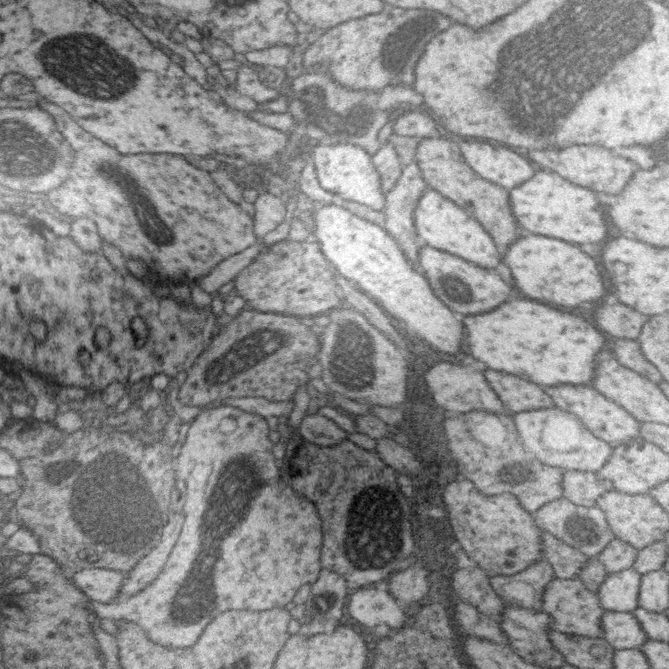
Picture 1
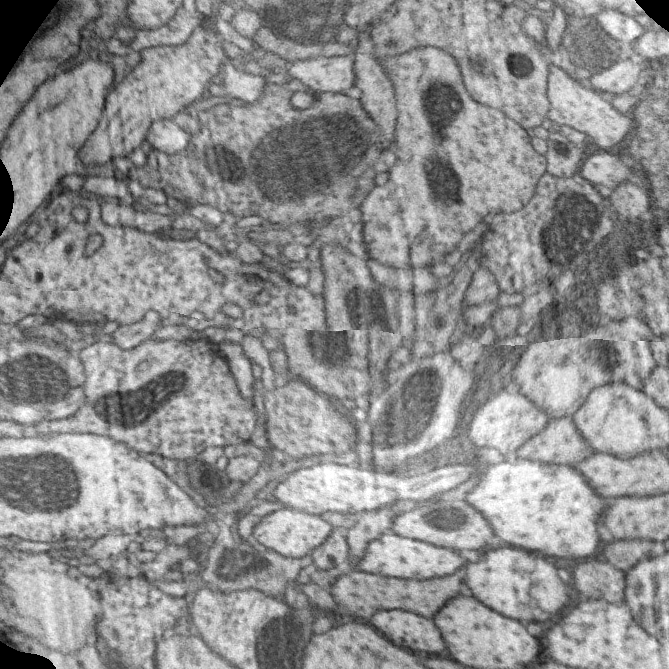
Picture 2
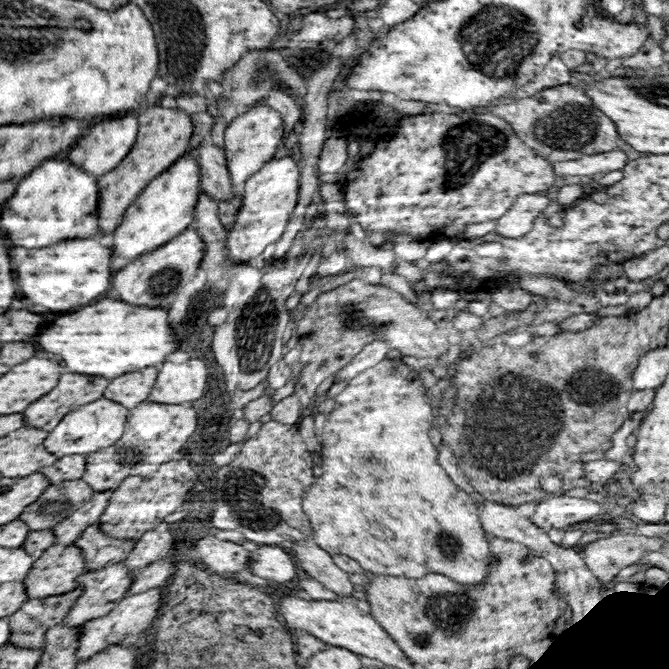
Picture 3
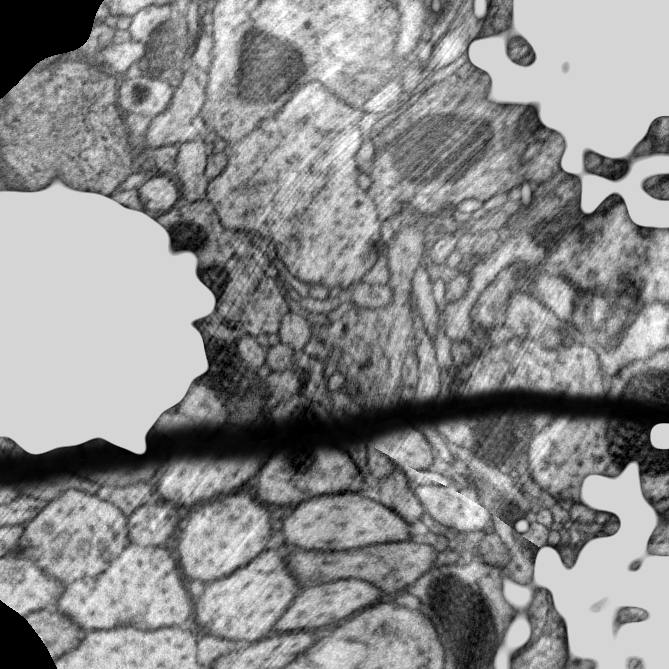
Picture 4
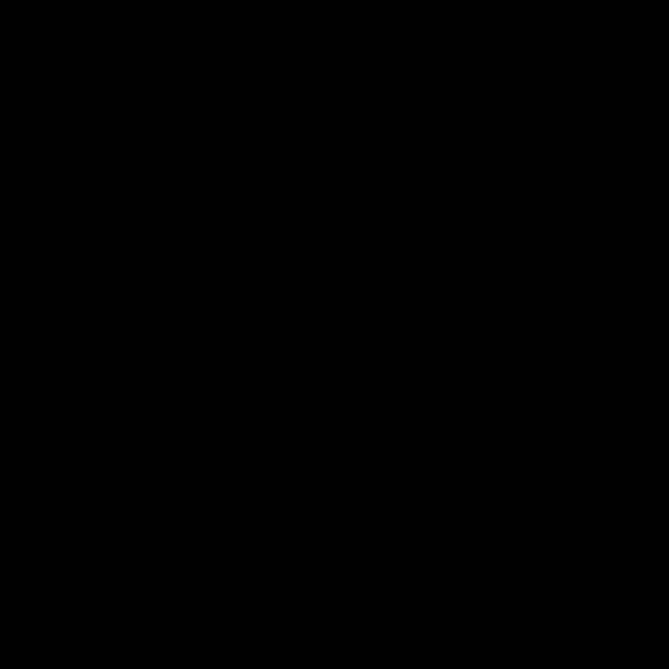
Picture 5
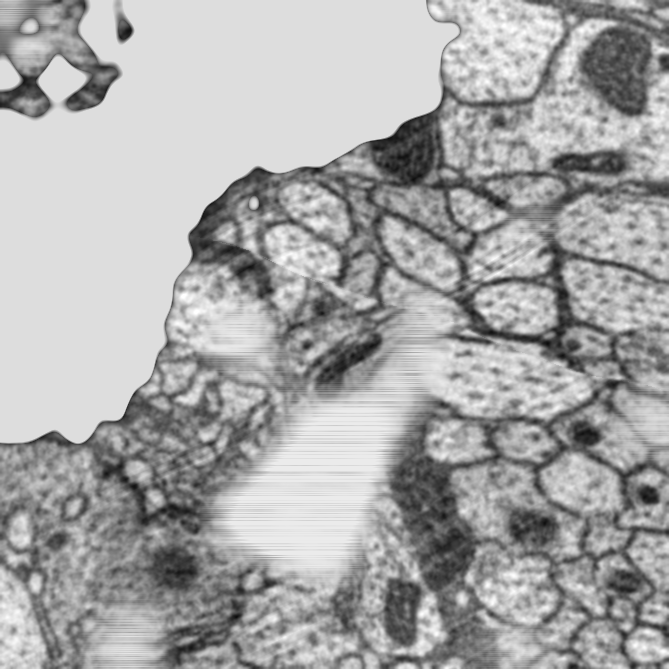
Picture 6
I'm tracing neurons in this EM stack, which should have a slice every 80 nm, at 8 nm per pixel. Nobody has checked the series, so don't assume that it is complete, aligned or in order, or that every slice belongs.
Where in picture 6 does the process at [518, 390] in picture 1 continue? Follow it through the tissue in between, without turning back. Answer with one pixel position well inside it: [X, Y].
[529, 442]

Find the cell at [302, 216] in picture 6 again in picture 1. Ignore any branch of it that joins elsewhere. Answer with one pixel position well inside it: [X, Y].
[348, 171]

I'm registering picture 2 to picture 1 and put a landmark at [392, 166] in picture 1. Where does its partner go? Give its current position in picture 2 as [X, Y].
[330, 563]

